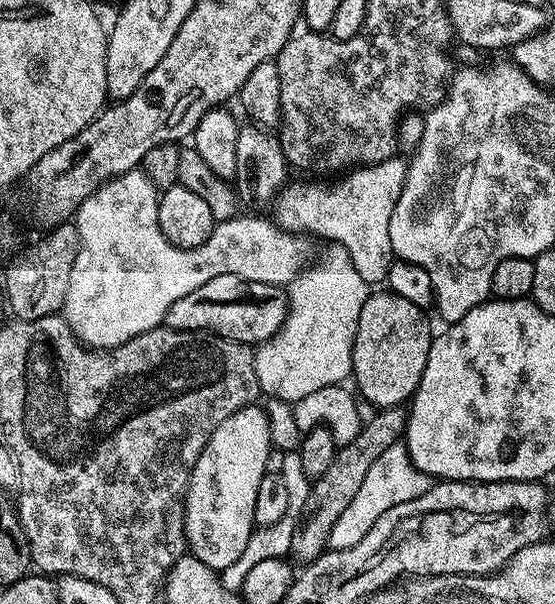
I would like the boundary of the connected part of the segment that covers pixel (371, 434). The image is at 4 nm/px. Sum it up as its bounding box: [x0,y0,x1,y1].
[290,406,407,564]

